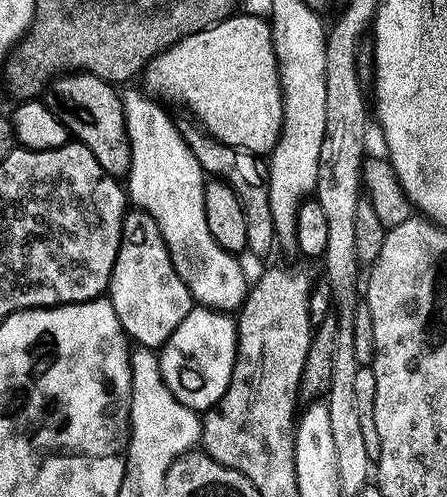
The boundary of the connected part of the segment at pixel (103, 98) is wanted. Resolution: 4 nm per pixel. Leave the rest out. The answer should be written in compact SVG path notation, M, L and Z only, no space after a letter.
M63 73L45 87L45 106L69 130L80 144L85 145L99 159L99 167L112 177L121 179L129 171L129 139L125 132L121 93L112 84L90 73Z

